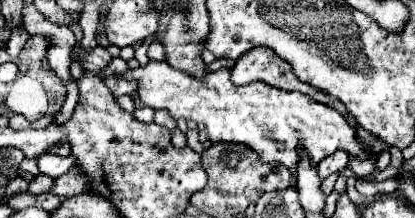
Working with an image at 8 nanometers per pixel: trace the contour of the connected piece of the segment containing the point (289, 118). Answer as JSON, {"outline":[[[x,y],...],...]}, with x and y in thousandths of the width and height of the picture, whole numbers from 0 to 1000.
{"outline":[[[364,280],[349,307],[330,307],[325,326],[311,317],[292,353],[335,372],[330,436],[349,482],[369,500],[402,500],[422,546],[446,537],[451,555],[465,546],[470,564],[494,564],[513,656],[581,656],[614,693],[629,739],[667,739],[687,757],[706,794],[701,849],[711,849],[716,757],[725,729],[720,674],[740,693],[754,757],[817,683],[865,729],[889,720],[889,693],[880,693],[860,647],[855,601],[807,500],[773,482],[740,436],[672,417],[639,381],[600,381],[581,399],[561,390],[552,362],[552,317],[504,335],[494,372],[480,372],[441,326],[417,317],[398,280]]]}

